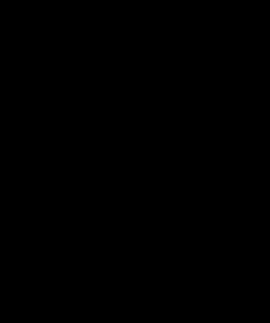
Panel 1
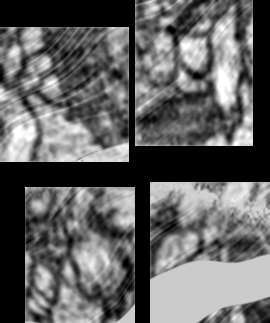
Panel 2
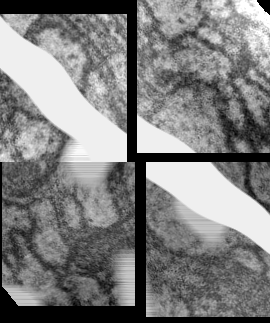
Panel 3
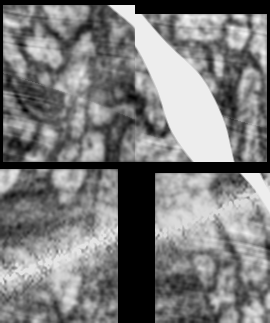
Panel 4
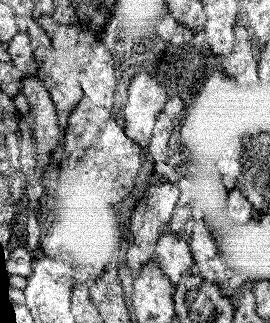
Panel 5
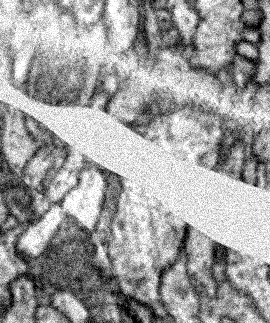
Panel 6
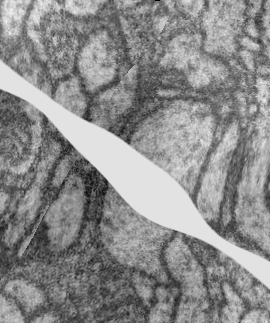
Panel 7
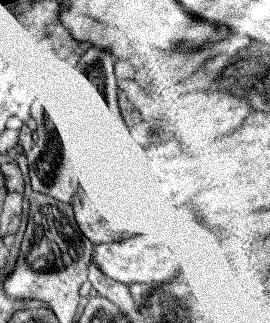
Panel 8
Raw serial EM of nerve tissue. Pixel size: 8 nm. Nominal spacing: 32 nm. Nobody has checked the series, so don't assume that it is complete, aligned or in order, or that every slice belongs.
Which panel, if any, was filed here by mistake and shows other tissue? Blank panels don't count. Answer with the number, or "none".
8

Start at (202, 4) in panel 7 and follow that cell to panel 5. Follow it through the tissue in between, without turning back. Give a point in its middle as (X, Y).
(85, 315)

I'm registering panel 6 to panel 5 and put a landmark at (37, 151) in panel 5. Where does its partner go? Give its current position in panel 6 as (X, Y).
(238, 172)

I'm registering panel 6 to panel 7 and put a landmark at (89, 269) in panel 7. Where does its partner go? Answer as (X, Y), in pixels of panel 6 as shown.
(125, 310)

